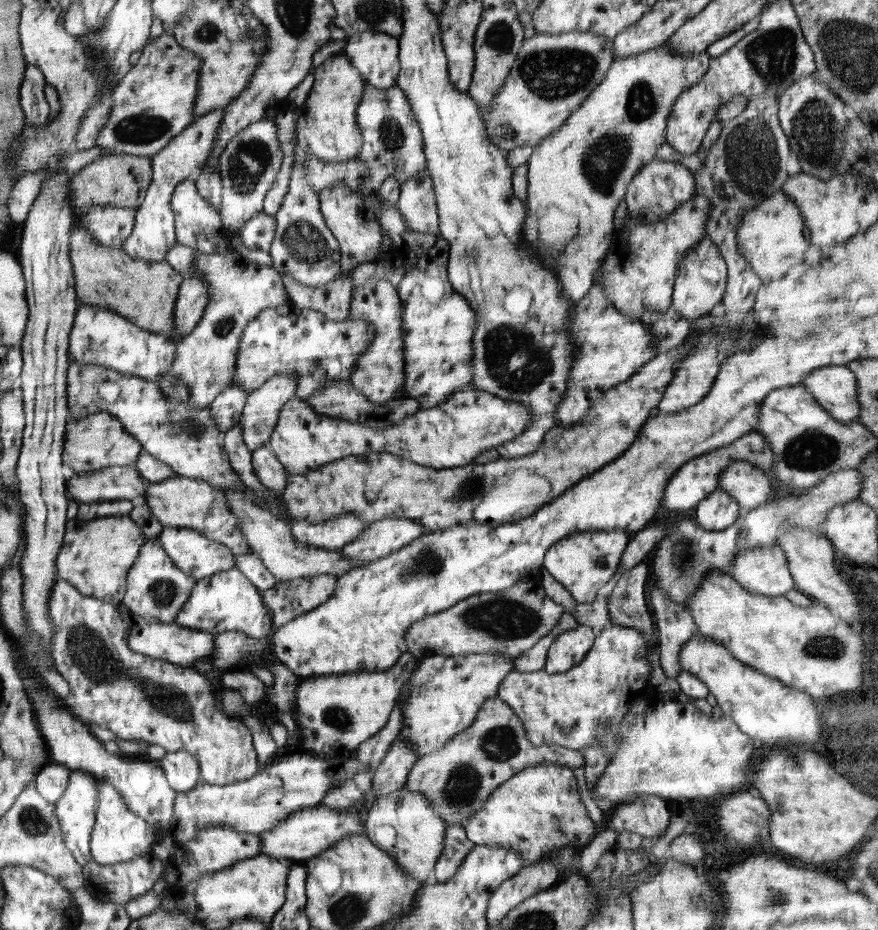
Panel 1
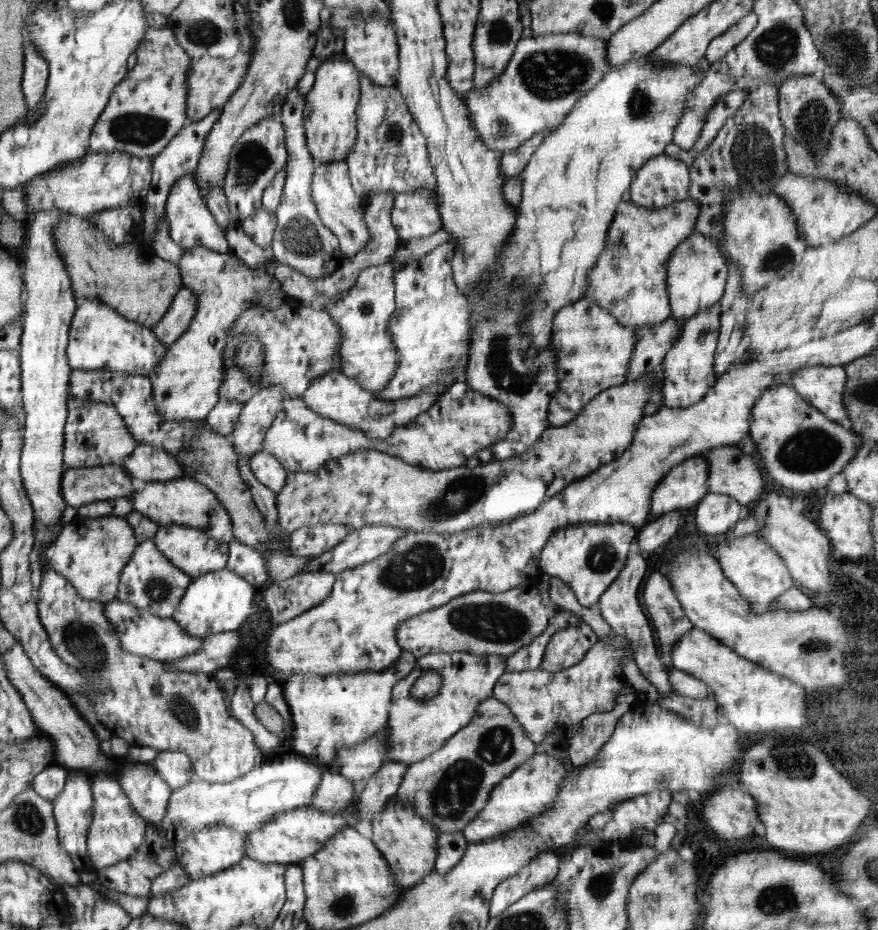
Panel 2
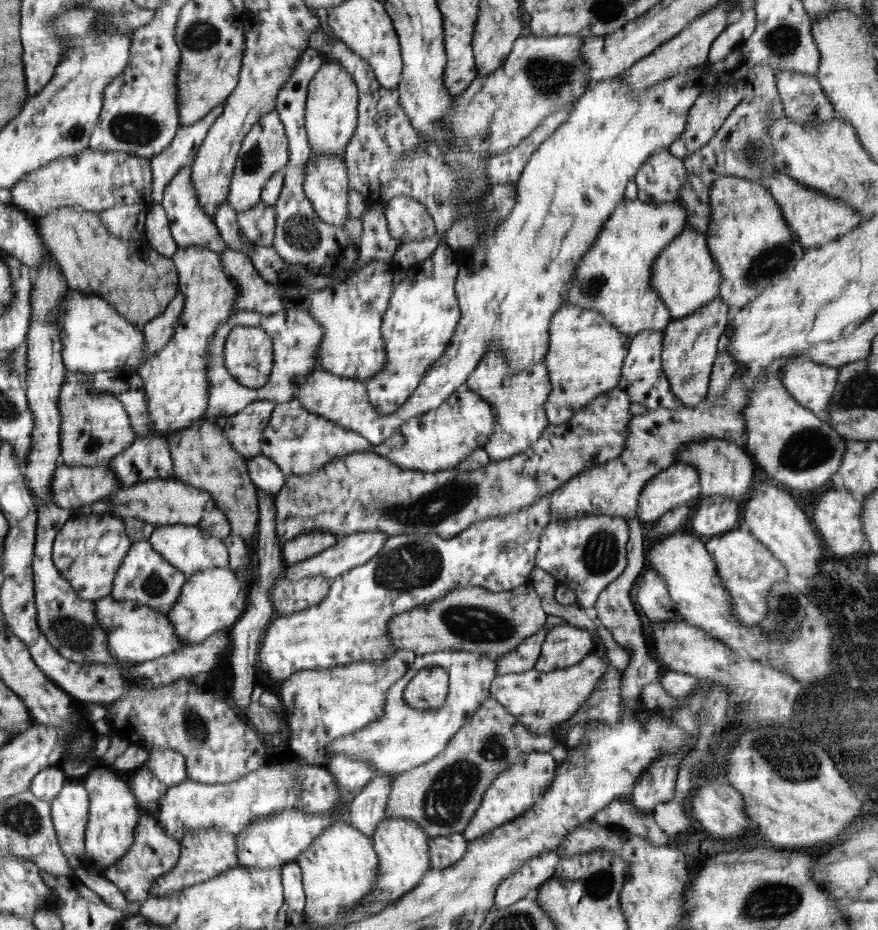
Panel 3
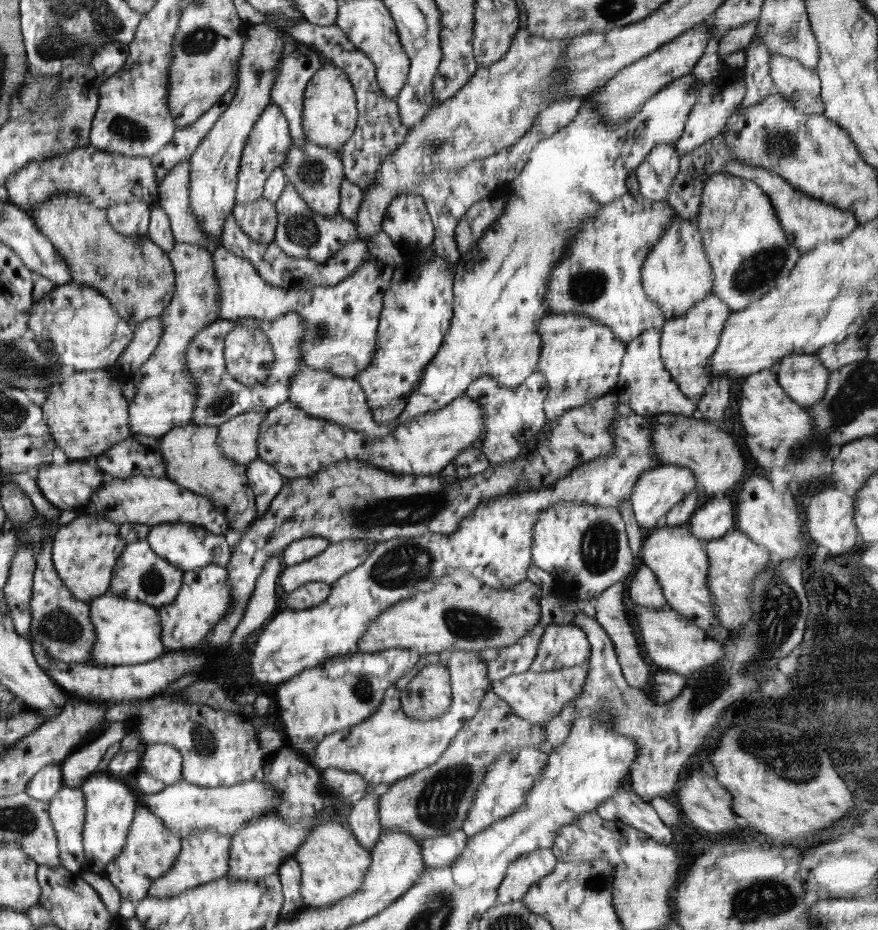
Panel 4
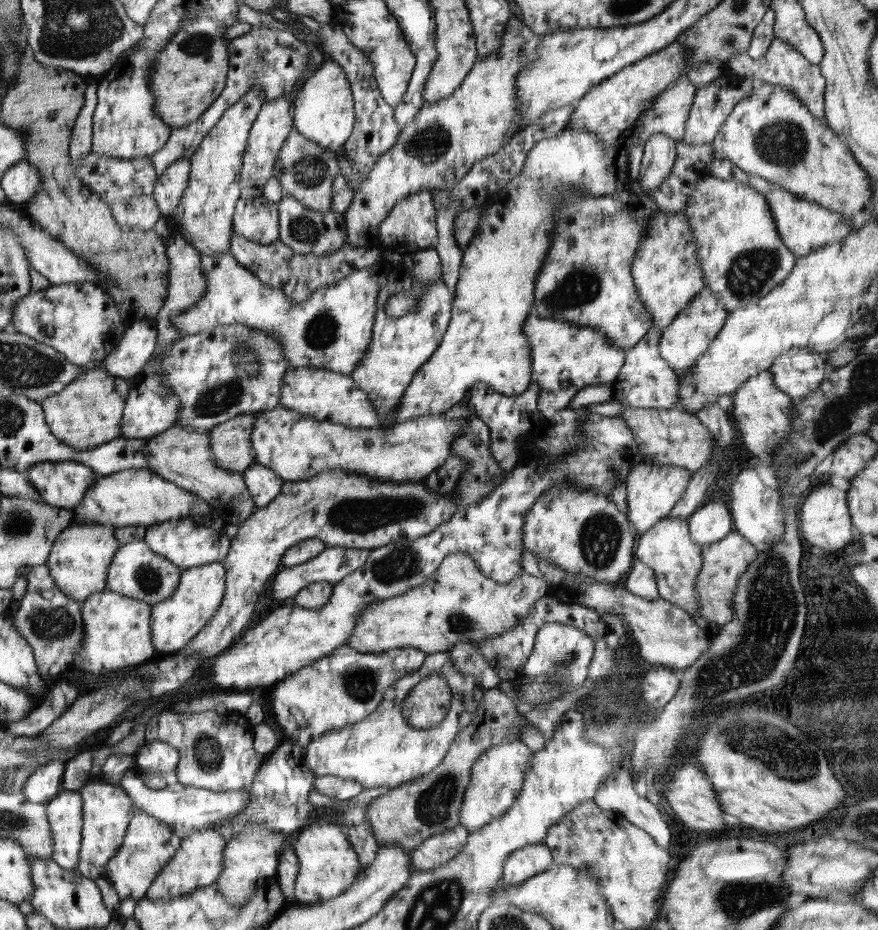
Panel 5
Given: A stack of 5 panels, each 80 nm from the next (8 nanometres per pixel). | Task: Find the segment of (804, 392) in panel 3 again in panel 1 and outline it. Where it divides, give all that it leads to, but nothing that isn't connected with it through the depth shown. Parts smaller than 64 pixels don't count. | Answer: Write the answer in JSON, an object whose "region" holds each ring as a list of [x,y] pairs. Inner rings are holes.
{"region":[[[846,365],[815,368],[798,385],[840,423],[855,422],[860,415],[855,377]]]}

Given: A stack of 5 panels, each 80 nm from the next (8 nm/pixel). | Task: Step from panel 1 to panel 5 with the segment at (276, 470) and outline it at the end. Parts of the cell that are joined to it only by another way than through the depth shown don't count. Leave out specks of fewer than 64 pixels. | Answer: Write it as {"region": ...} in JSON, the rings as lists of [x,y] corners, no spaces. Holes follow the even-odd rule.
{"region":[[[255,462],[241,473],[255,509],[269,504],[279,492],[283,481],[273,471]]]}

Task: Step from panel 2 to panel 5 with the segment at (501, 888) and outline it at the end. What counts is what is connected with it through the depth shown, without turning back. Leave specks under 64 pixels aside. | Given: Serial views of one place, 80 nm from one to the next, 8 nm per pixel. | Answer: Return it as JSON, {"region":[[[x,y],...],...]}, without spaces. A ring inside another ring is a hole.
{"region":[[[543,843],[528,844],[514,850],[505,859],[502,867],[503,884],[515,886],[523,881],[547,871],[552,864],[550,850]]]}

